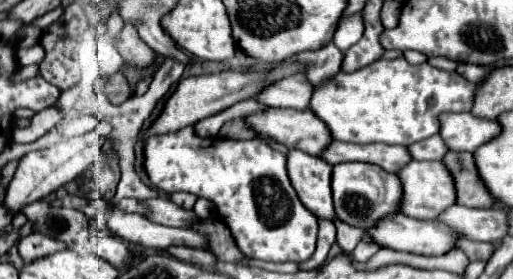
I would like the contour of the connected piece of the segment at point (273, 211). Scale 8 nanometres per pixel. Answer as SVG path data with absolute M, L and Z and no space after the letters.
M190 125L174 133L150 137L144 155L144 167L152 186L164 193L188 191L212 201L246 257L304 263L314 255L318 217L306 211L290 185L284 171L286 157L270 149L262 139L202 139Z

